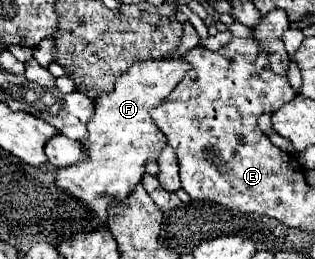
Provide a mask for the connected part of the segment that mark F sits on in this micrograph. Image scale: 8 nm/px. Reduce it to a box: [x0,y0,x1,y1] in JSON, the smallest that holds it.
[55,57,189,229]

